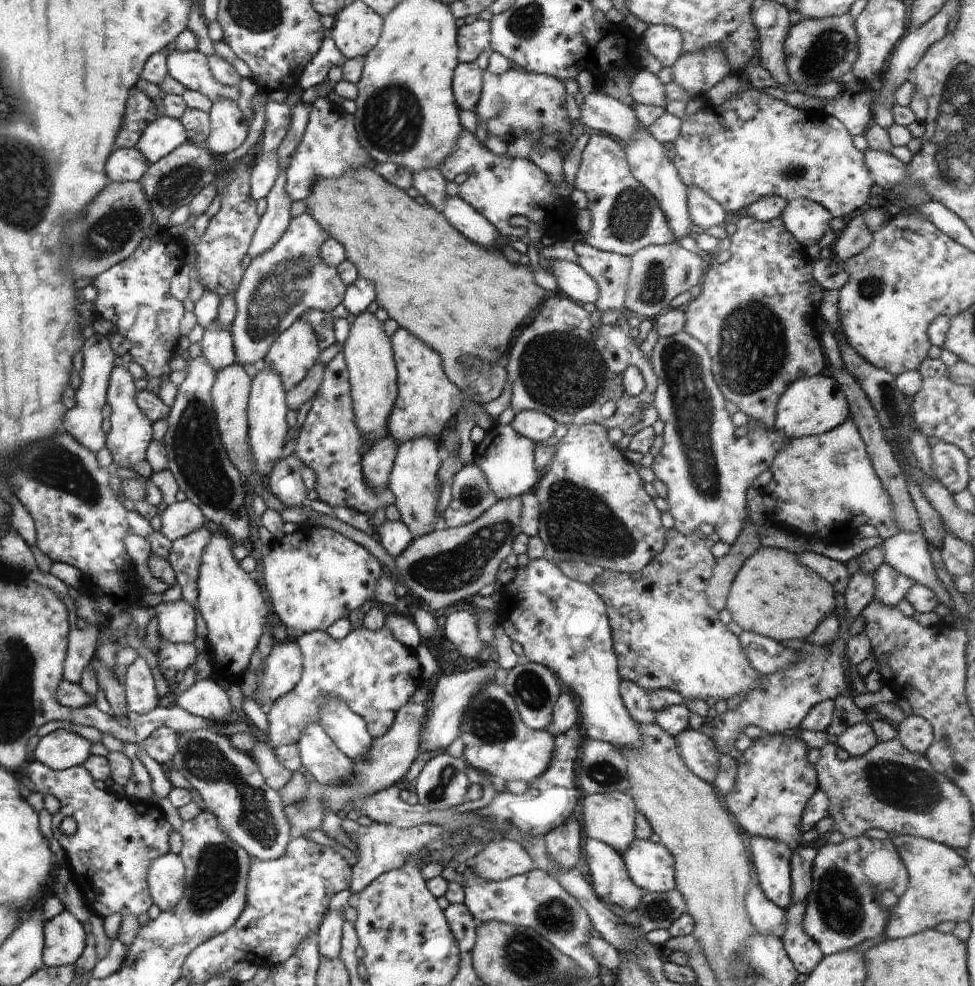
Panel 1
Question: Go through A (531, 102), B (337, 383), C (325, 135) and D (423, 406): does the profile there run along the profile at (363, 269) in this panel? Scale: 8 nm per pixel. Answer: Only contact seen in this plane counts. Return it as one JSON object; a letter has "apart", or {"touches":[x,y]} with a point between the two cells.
{"A":"apart","B":"apart","C":{"touches":[334,177]},"D":{"touches":[440,360]}}

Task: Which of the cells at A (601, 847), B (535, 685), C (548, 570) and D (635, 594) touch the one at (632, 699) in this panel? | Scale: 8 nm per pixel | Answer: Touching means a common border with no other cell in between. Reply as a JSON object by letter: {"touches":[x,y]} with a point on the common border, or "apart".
{"A":"apart","B":"apart","C":{"touches":[626,707]},"D":{"touches":[637,685]}}

